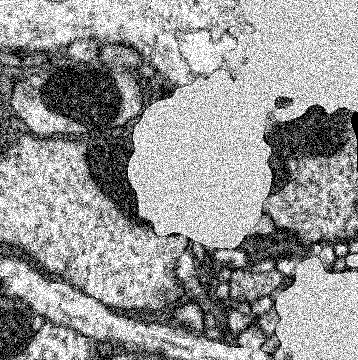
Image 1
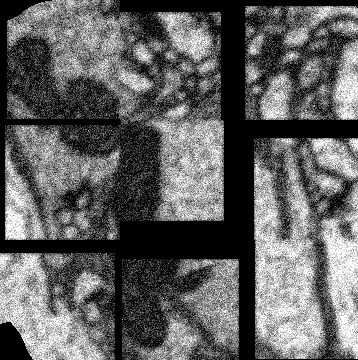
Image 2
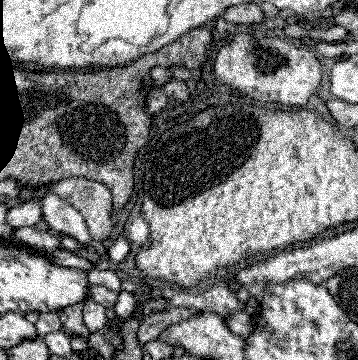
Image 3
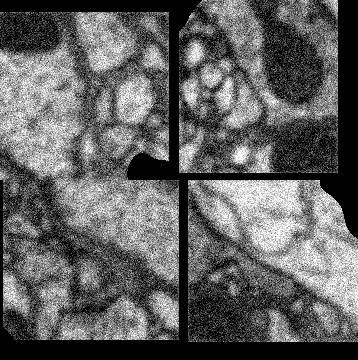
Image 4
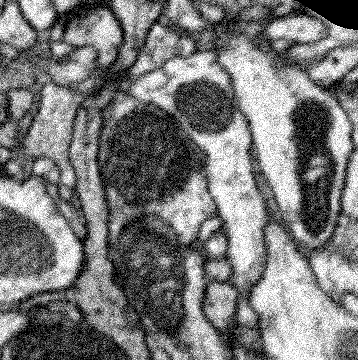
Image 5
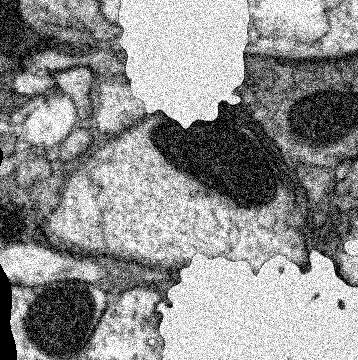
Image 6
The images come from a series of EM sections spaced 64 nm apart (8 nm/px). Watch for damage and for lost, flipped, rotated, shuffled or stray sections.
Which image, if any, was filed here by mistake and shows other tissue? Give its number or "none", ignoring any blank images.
5

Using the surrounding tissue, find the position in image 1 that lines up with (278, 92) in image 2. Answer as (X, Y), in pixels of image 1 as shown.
(225, 358)

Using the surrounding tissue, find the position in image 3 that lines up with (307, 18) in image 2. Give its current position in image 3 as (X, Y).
(94, 357)

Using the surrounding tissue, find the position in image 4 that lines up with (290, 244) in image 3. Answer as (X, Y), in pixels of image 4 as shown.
(173, 283)

